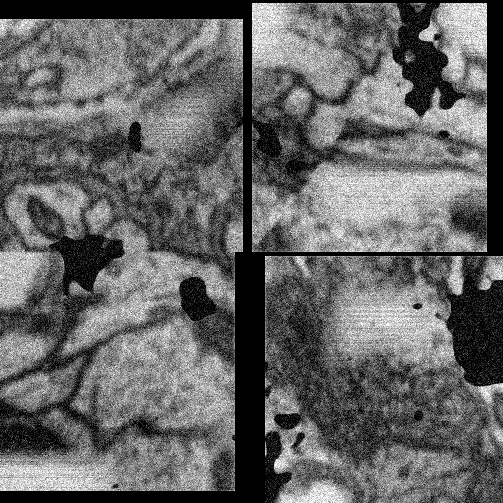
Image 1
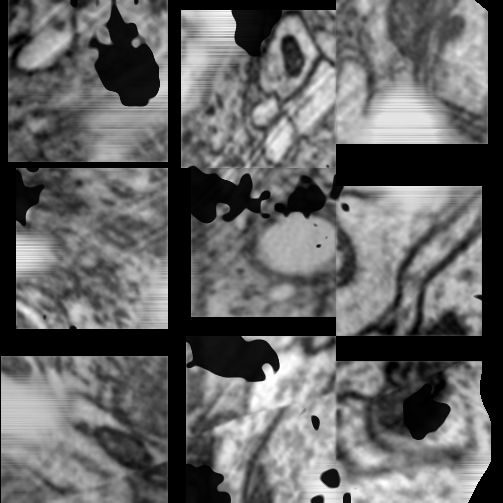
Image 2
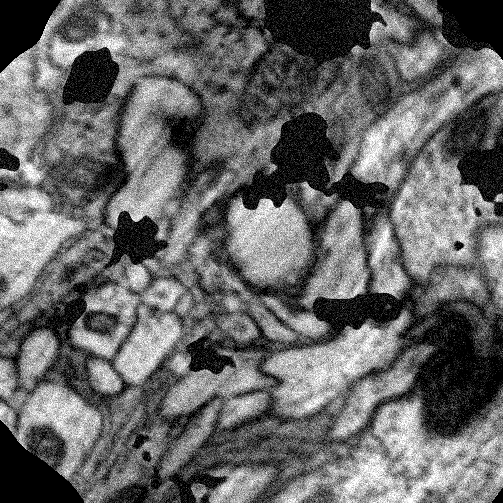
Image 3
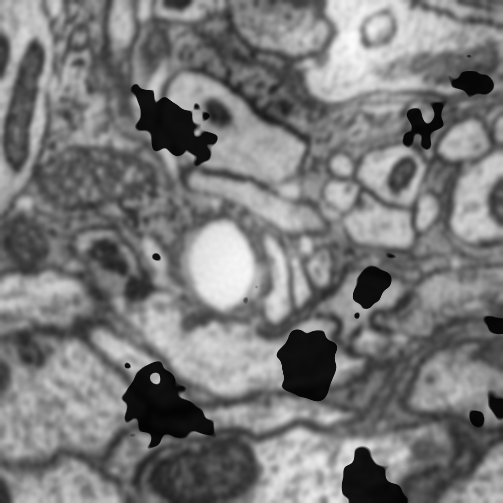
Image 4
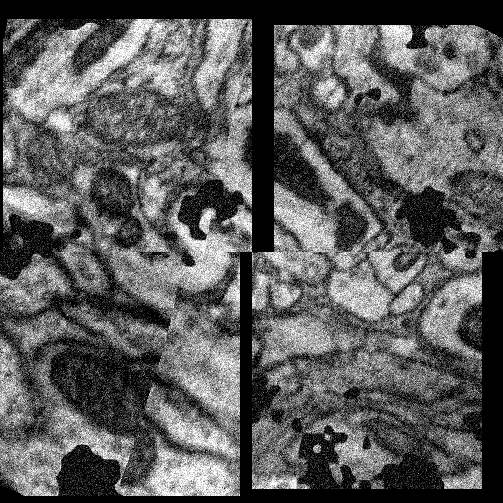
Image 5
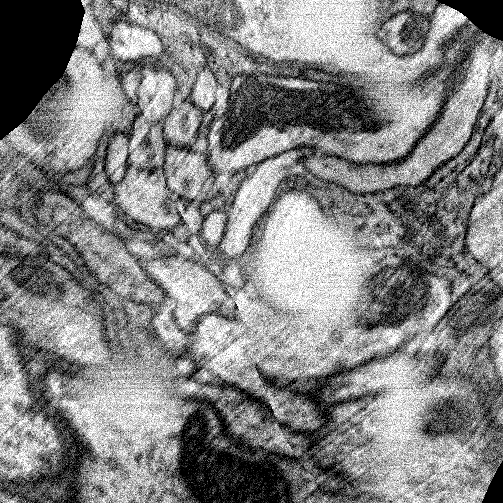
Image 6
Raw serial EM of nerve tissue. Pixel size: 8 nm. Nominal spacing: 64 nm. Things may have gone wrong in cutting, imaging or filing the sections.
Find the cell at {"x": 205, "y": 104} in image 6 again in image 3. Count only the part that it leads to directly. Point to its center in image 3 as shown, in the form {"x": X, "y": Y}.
{"x": 139, "y": 275}

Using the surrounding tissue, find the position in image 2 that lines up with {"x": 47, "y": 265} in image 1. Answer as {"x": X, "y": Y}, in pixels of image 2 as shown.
{"x": 302, "y": 271}

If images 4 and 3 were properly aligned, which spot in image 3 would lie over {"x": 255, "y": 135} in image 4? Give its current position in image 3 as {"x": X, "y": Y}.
{"x": 129, "y": 178}

